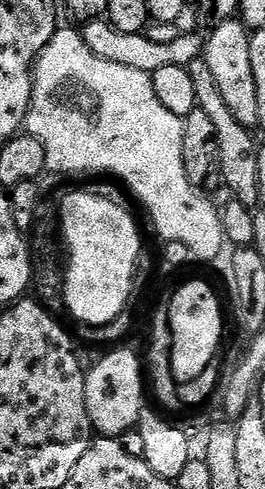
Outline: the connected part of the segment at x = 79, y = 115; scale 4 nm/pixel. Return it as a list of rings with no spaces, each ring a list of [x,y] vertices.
[[[57,28],[56,34],[50,39],[47,47],[41,51],[40,58],[34,66],[34,80],[32,82],[32,102],[28,118],[24,121],[24,129],[27,136],[36,137],[42,143],[46,151],[47,172],[51,173],[113,173],[120,181],[128,184],[128,189],[144,204],[144,209],[148,212],[148,217],[152,220],[152,225],[156,228],[156,233],[164,243],[173,241],[182,243],[189,254],[193,253],[196,257],[201,257],[204,261],[212,261],[223,249],[226,249],[226,238],[222,224],[222,213],[219,208],[215,209],[206,198],[203,197],[201,190],[190,183],[186,175],[186,167],[182,163],[182,135],[184,134],[184,122],[178,115],[173,115],[171,111],[166,111],[162,107],[158,95],[154,95],[154,83],[150,73],[143,73],[134,67],[122,67],[122,63],[110,63],[110,59],[102,59],[86,47],[83,32],[72,29]]]

